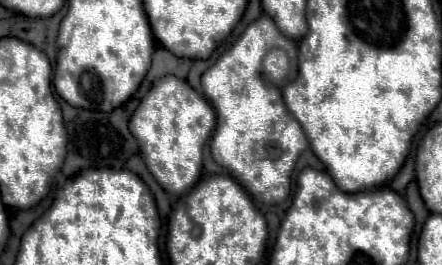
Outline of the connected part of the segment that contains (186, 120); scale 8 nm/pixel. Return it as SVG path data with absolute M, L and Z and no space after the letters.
M165 75L135 109L129 129L137 137L141 155L149 173L171 195L185 195L199 180L203 161L203 145L216 124L215 111L203 95L199 95L187 81Z

